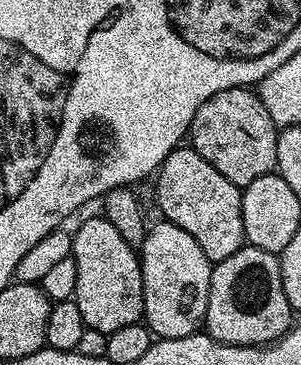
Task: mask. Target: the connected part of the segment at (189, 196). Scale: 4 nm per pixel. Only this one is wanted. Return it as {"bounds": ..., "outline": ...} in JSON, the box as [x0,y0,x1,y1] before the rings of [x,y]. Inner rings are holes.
{"bounds":[154,145,245,265],"outline":[[[181,145],[171,151],[166,161],[154,176],[156,182],[156,203],[167,222],[178,225],[178,229],[186,229],[198,245],[202,245],[202,253],[213,265],[226,261],[240,248],[245,246],[244,226],[242,225],[241,188],[235,187],[210,161],[192,150],[191,146]]]}

